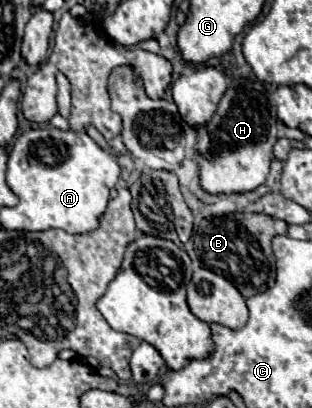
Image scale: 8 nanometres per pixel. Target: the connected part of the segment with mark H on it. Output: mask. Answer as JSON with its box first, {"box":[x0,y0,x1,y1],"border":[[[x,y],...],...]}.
{"box":[199,79,277,195],"border":[[[233,79],[217,105],[213,119],[199,129],[199,185],[211,195],[247,193],[265,183],[277,141],[277,111],[263,83]]]}

